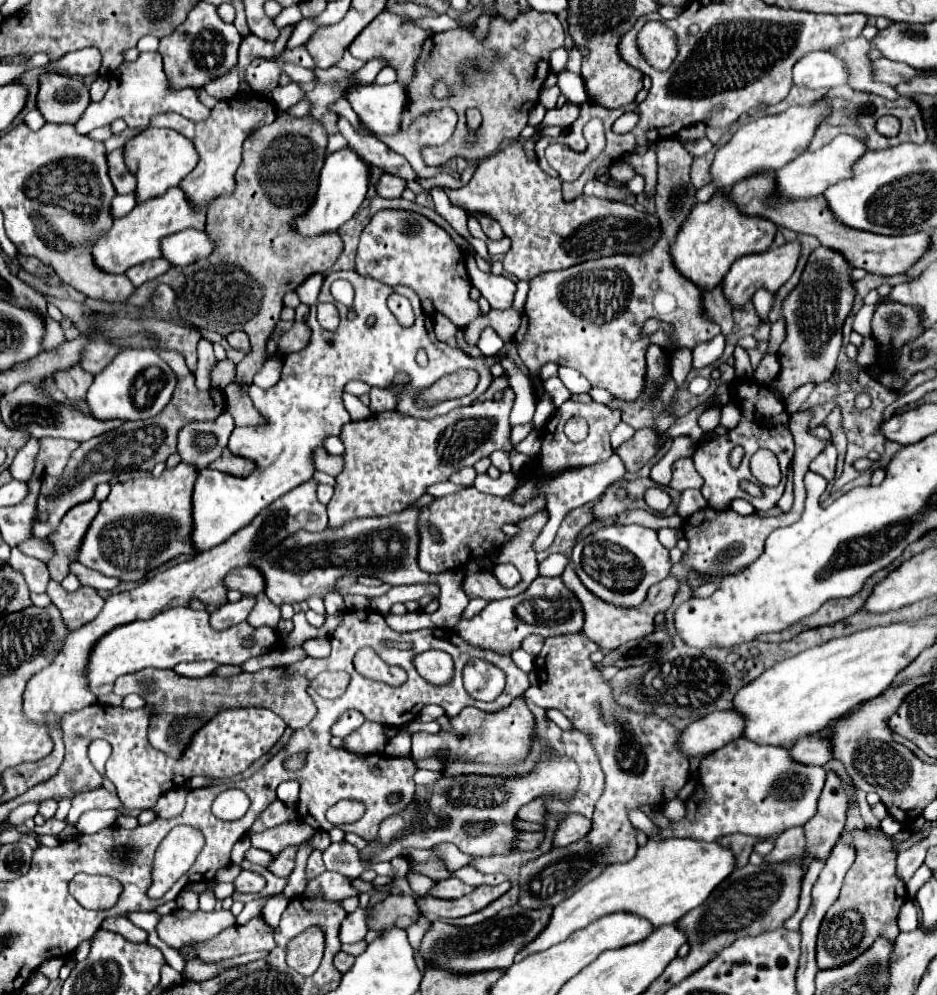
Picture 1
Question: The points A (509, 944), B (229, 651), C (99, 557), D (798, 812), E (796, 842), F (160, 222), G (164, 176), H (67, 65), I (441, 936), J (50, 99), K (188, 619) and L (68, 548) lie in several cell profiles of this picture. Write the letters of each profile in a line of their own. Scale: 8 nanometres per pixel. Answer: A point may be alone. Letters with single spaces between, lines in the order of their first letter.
A I
B K
C
D
E
F
G
H
J
L

